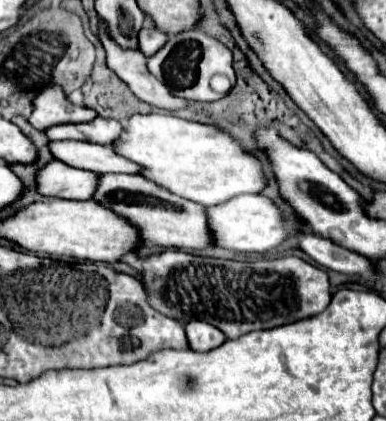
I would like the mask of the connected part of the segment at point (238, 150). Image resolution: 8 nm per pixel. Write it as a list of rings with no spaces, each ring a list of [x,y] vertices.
[[[132,115],[112,147],[124,159],[138,163],[142,167],[142,177],[204,207],[224,203],[242,193],[260,193],[264,189],[260,161],[246,155],[236,139],[210,125],[174,115]]]

